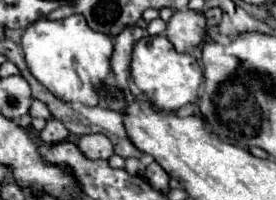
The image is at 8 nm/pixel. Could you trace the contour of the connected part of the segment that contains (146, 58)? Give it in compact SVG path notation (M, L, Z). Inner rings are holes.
M166 36L142 38L132 52L132 78L134 84L148 96L148 100L162 112L176 112L186 104L196 102L202 82L202 68L190 54L178 54Z

